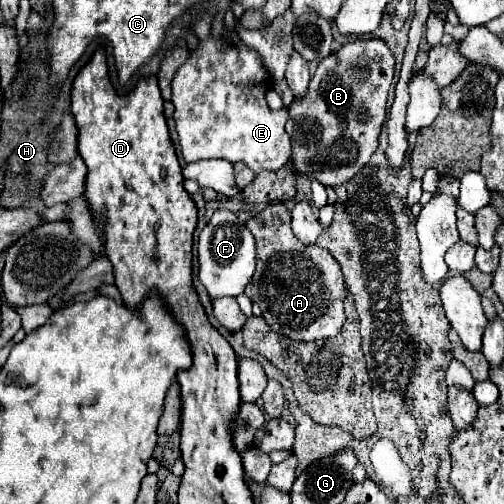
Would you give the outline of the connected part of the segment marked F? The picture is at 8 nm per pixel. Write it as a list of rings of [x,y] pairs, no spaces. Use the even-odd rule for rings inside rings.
[[[218,209],[198,237],[198,263],[200,263],[198,279],[212,299],[220,299],[226,295],[238,297],[244,293],[256,267],[254,251],[256,251],[254,237],[246,229],[246,225],[240,223],[236,215],[230,213],[228,209]]]

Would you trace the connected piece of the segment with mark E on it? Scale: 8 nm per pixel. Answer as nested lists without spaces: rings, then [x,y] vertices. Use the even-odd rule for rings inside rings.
[[[208,39],[202,41],[196,51],[190,53],[190,59],[178,69],[172,81],[172,103],[176,107],[174,121],[180,137],[182,157],[186,163],[200,159],[228,159],[234,163],[244,163],[256,175],[262,171],[278,171],[292,161],[292,145],[286,133],[288,109],[272,111],[264,99],[266,89],[270,87],[270,77],[262,65],[262,59],[248,49],[244,43],[230,47],[224,41]]]

